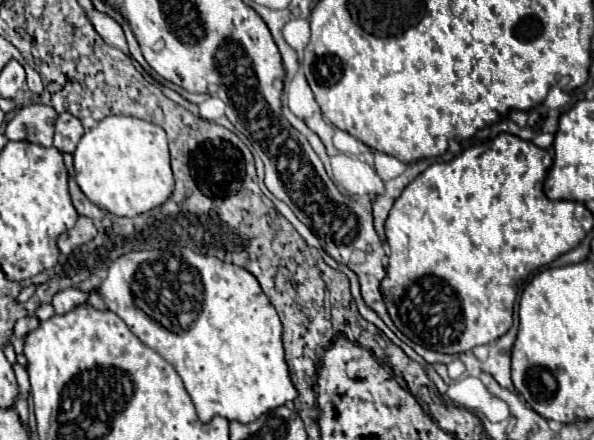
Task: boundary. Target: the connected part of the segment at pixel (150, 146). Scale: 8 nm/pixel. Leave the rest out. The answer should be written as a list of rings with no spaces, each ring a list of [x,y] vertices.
[[[108,115],[98,121],[96,127],[86,131],[78,141],[78,147],[73,153],[74,173],[76,183],[82,193],[100,209],[110,211],[120,217],[136,217],[140,213],[148,213],[154,207],[168,201],[174,191],[174,177],[170,169],[170,153],[166,131],[154,123],[130,117],[130,115]]]

